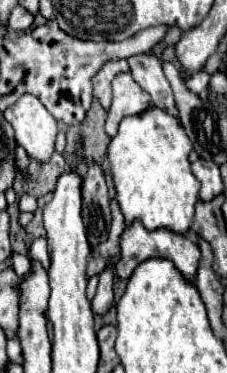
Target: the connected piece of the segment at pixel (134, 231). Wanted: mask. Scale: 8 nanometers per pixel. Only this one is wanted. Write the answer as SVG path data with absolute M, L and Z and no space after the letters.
M133 220L119 236L119 246L121 246L121 252L119 252L119 260L115 264L115 276L119 280L127 280L131 276L131 272L137 268L137 264L141 264L147 258L169 258L175 262L175 266L181 270L181 274L185 274L185 278L195 280L195 270L197 270L201 252L199 252L199 246L189 236L171 232L167 228L147 230L139 220Z

